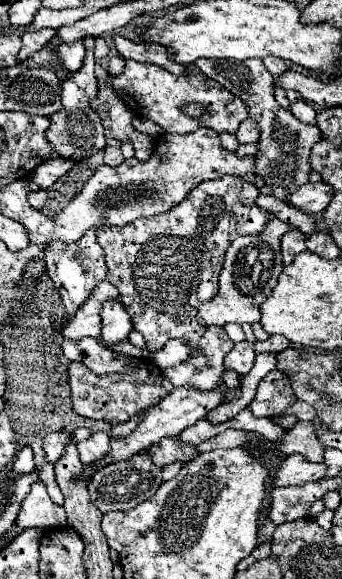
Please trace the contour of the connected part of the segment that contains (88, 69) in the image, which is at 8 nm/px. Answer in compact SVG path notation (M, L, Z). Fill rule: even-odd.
M87 36L83 40L87 44L87 56L83 66L71 74L71 78L67 78L61 84L61 110L55 112L53 116L49 116L51 120L51 128L47 130L47 140L51 144L53 156L55 158L69 158L69 160L85 160L87 156L93 156L97 150L105 148L105 134L103 134L103 124L99 114L91 108L91 102L97 100L97 78L95 78L95 60L93 60L93 44L95 38Z

